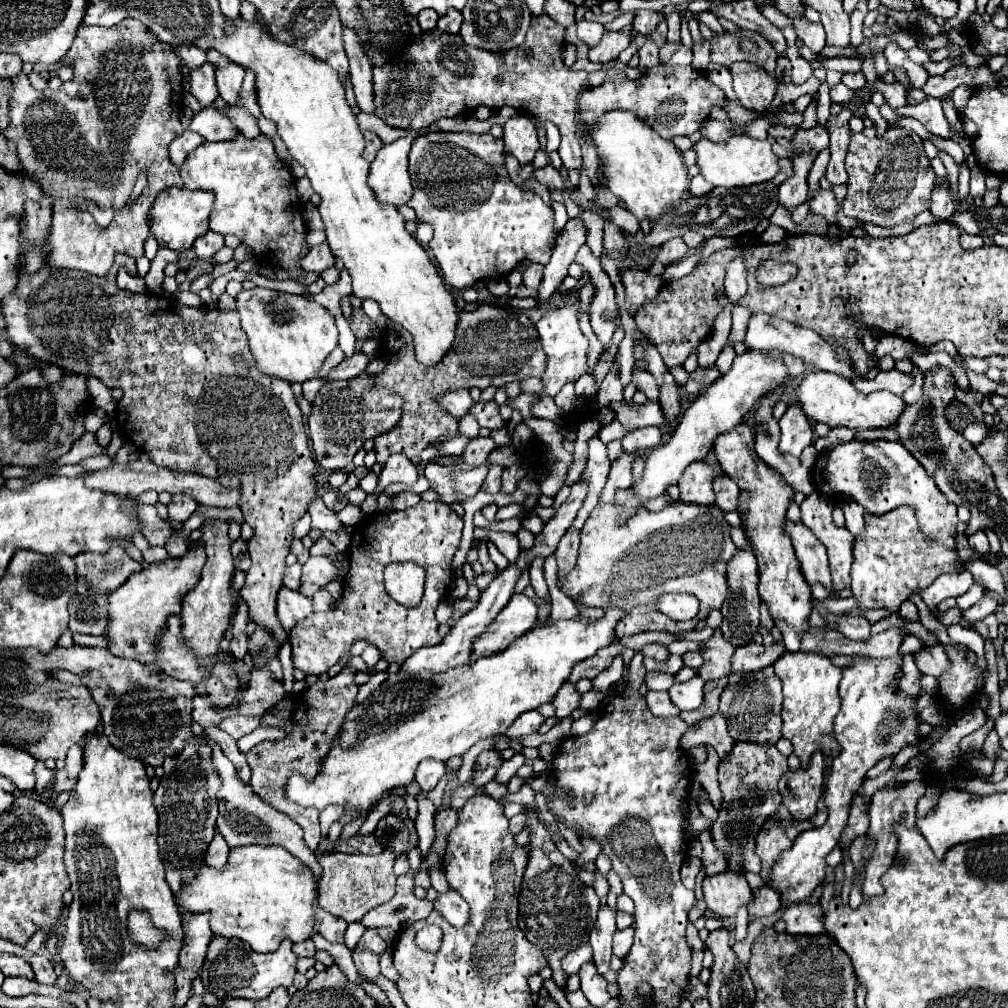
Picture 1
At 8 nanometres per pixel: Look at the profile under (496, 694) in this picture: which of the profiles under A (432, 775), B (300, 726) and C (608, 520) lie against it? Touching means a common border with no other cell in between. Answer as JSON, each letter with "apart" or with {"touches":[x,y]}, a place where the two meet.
{"A":{"touches":[426,759]},"B":{"touches":[296,802]},"C":{"touches":[619,619]}}

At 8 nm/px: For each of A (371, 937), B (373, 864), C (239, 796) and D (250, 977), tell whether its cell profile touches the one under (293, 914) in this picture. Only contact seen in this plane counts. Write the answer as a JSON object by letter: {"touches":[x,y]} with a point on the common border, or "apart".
{"A":"apart","B":{"touches":[317,891]},"C":{"touches":[286,851]},"D":{"touches":[250,946]}}

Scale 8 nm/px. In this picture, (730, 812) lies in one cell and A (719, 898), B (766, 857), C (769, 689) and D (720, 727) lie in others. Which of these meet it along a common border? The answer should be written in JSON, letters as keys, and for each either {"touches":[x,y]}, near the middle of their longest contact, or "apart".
{"A":{"touches":[737,872]},"B":{"touches":[754,845]},"C":{"touches":[756,743]},"D":{"touches":[729,753]}}

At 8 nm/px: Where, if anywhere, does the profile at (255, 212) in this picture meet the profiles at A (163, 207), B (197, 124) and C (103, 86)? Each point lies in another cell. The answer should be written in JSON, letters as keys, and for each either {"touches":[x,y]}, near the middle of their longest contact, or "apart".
{"A":{"touches":[212,202]},"B":{"touches":[224,140]},"C":{"touches":[180,176]}}

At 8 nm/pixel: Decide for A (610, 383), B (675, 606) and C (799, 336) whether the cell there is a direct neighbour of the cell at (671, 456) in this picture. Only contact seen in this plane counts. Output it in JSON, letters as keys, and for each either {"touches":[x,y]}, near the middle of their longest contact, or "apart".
{"A":"apart","B":"apart","C":{"touches":[766,349]}}

